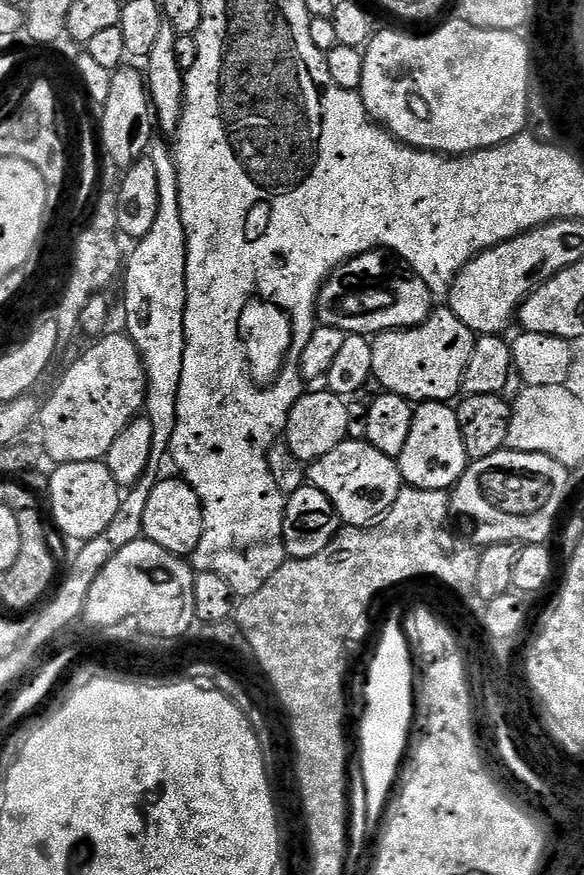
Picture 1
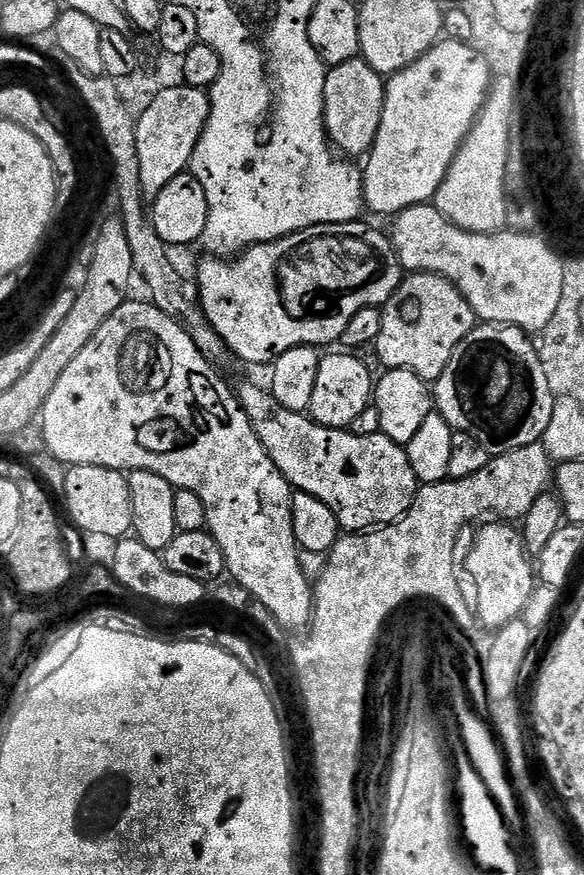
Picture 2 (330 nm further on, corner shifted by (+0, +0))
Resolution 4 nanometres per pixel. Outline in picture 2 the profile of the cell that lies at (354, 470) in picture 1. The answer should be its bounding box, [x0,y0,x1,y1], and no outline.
[235,384,418,534]

